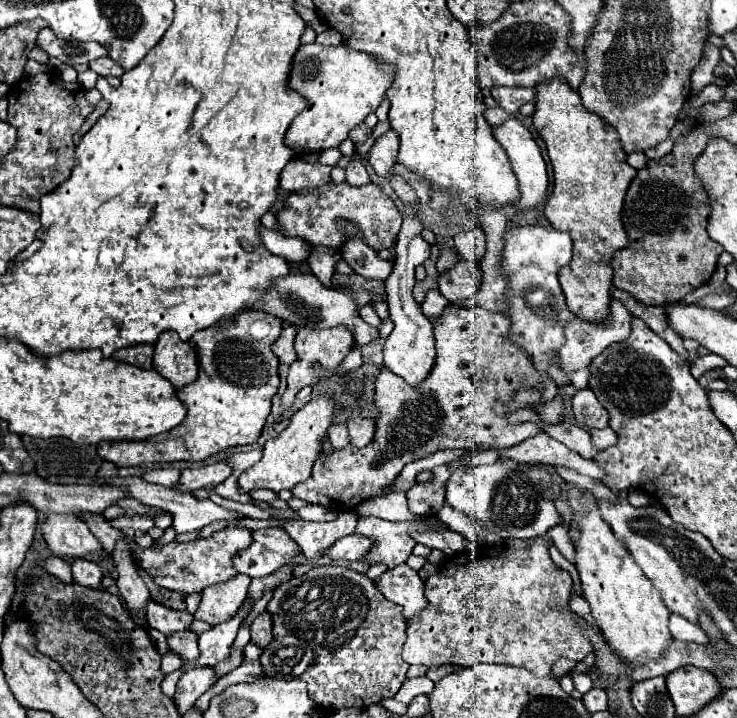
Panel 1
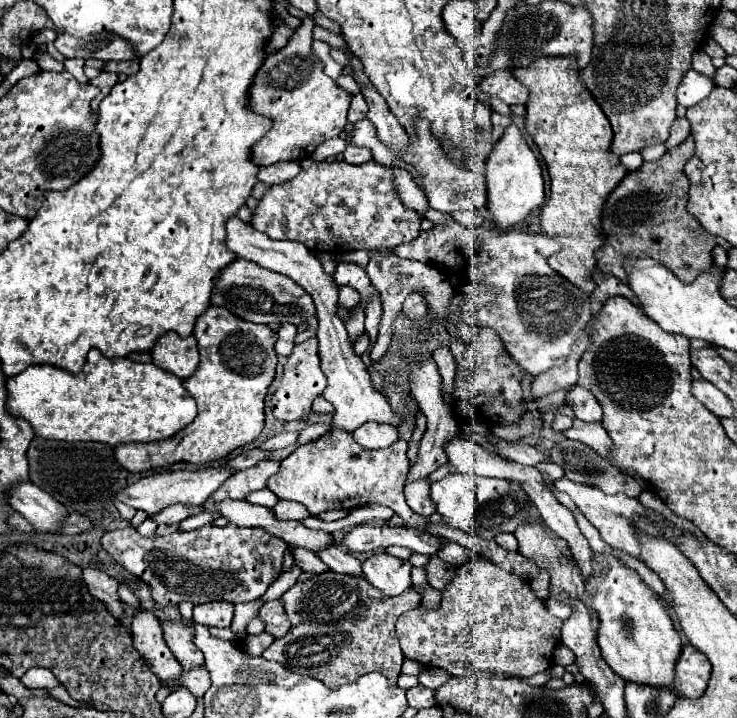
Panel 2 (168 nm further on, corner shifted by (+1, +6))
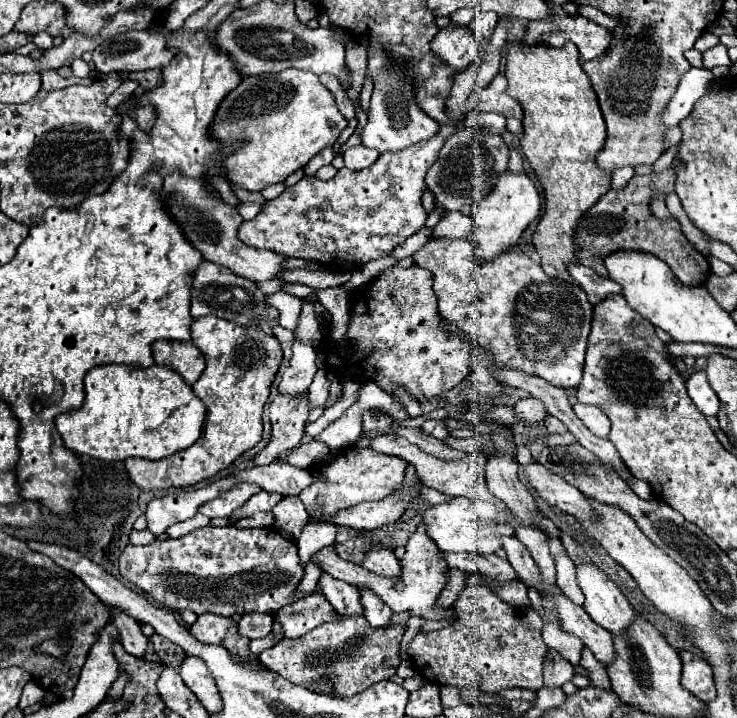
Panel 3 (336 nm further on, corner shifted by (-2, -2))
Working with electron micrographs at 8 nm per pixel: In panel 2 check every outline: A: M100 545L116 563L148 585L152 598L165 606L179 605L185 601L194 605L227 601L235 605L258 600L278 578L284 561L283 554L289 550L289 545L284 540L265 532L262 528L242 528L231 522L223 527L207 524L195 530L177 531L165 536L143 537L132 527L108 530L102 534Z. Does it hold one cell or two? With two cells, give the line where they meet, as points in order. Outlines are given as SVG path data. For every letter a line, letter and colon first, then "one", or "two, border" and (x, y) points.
A: one

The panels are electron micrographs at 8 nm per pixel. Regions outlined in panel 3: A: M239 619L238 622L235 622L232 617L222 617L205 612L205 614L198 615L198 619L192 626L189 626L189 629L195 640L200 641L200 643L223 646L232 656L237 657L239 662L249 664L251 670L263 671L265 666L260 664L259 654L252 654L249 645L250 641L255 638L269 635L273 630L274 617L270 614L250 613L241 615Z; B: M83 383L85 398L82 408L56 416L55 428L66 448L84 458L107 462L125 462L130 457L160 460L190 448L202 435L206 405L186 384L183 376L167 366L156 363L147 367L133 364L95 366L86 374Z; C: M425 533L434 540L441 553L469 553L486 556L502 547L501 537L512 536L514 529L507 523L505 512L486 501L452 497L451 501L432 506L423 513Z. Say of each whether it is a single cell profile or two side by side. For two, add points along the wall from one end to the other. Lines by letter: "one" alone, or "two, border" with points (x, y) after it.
A: two, border (237, 622), (237, 629), (251, 640)
B: one
C: one

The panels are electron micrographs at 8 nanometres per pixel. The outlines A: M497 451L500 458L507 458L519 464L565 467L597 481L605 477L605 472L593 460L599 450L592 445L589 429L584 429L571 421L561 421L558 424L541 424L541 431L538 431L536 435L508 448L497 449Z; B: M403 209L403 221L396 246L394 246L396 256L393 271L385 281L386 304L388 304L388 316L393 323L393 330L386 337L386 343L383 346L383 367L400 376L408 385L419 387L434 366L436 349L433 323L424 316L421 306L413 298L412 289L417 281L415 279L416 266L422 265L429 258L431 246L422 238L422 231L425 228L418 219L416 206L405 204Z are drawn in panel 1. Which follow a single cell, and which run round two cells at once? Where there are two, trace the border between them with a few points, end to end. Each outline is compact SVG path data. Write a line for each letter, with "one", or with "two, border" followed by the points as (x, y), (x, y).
A: two, border (541, 431), (545, 431), (551, 437), (561, 441), (581, 456), (592, 459)
B: one

